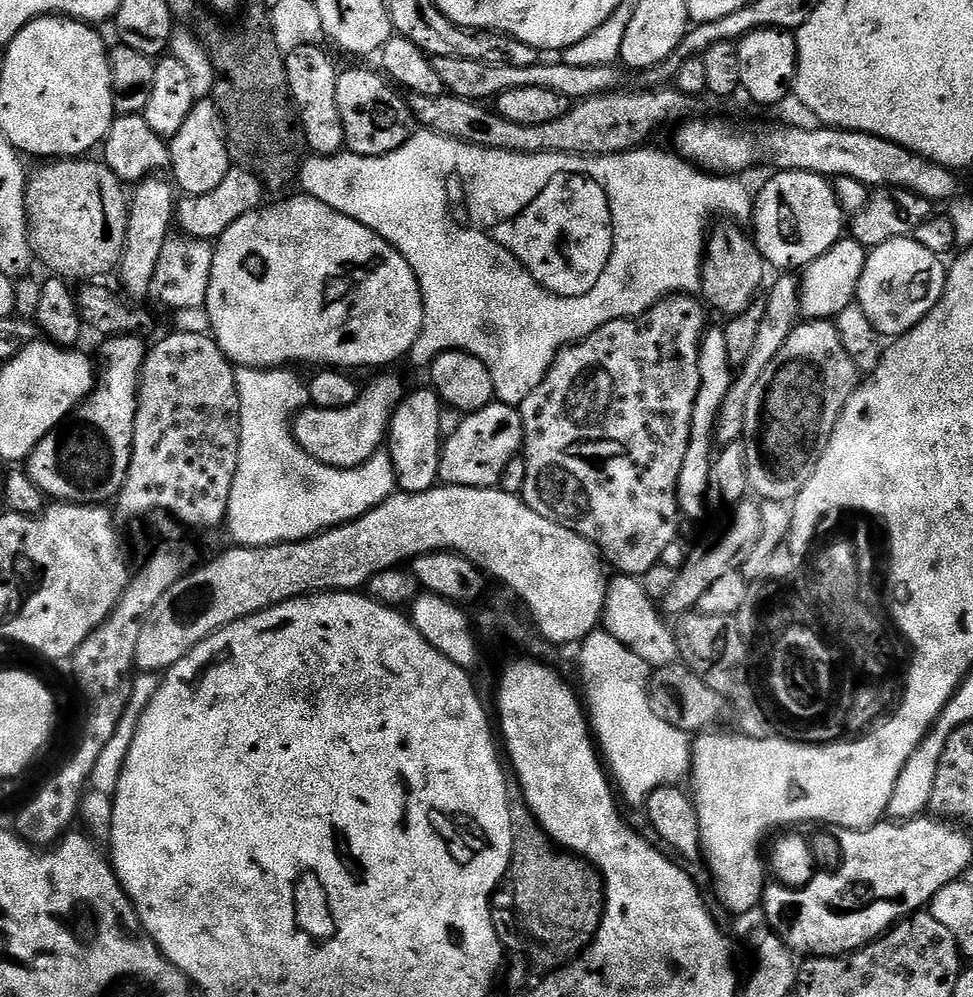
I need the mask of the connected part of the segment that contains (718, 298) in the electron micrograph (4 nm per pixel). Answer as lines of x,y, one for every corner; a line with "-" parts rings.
716,223
711,225
706,236
704,268
700,271
700,292
703,303
709,309
717,308
724,318
731,318
742,314
742,310
746,310
746,306
750,306
761,295
765,287
766,265
762,254
756,249
753,237
745,229
744,233
739,223

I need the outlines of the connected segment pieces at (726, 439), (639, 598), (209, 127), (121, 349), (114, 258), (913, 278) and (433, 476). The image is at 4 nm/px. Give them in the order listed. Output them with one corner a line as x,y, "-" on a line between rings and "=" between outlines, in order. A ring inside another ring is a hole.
780,274
776,281
767,289
766,295
763,297
766,306
766,314
762,314
762,323
758,329
756,341
754,341
754,351
751,352
750,358
746,358
746,362
735,373
732,385
722,402
722,410
720,417
716,423
716,434
714,437
717,445
735,444
744,435
744,423
746,422
746,402
750,398
750,390
754,390
754,386
758,382
758,378
762,378
766,366
770,366
770,362
774,362
774,357
778,355
778,350
782,350
782,346
786,346
786,338
790,338
790,334
801,323
800,314
800,276
796,274
=
616,574
613,577
613,580
611,577
606,584
603,631
618,638
618,642
629,648
641,662
648,665
649,669
667,668
668,665
677,663
676,633
670,624
668,628
669,621
662,615
657,601
649,598
643,583
637,577
623,574
=
212,98
197,99
194,110
190,110
190,118
186,118
182,130
178,130
170,142
171,179
184,196
210,194
210,190
214,190
214,186
226,178
229,167
227,142
216,103
=
121,334
103,341
104,369
99,369
91,396
46,434
28,455
28,476
45,497
56,502
101,506
119,497
130,470
136,398
146,351
146,344
136,336
139,335
=
64,158
59,162
48,162
41,172
32,172
28,181
28,193
26,194
26,202
28,203
28,237
32,243
32,250
37,261
40,260
49,268
51,275
56,278
63,278
69,282
92,282
97,278
104,278
108,271
115,269
120,263
120,255
124,249
126,242
126,226
128,225
128,205
130,203
129,197
124,196
126,191
125,185
110,169
107,164
101,162
99,159
88,160
92,158
=
911,236
882,242
882,246
869,251
866,270
862,270
862,278
858,282
856,300
862,306
862,310
866,310
866,318
874,322
874,330
878,330
881,337
895,338
906,334
914,326
918,326
918,322
922,322
922,318
926,318
930,310
934,310
934,306
942,298
944,283
948,277
944,263
941,257
926,250
926,246
918,246
918,242
=
424,386
417,392
409,391
392,413
386,437
386,451
394,466
397,489
401,492
425,492
437,487
442,447
440,411
442,405
439,396
431,387

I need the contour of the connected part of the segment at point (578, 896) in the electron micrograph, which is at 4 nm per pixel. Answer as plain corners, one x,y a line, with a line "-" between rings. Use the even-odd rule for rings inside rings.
522,798
511,799
509,804
511,806
512,850
508,883
510,882
512,886
514,896
512,908
525,936
532,934
536,938
536,952
532,952
532,972
540,974
540,972
564,962
592,934
592,930
598,922
598,916
600,916
600,909
604,907
603,877
587,861
573,856
571,853
557,850
553,841
540,829
540,824
533,818
532,812

